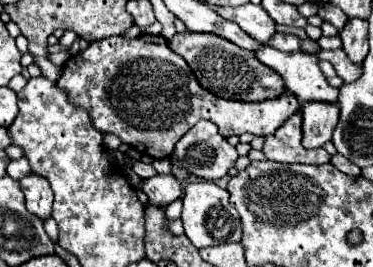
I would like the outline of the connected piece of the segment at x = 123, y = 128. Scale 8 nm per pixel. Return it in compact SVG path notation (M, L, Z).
M161 35L93 41L85 51L71 55L63 65L57 87L67 93L73 107L83 107L89 113L97 131L113 133L141 155L153 159L167 159L175 143L201 119L213 121L223 137L243 133L265 137L277 131L277 127L299 109L295 95L281 95L261 103L243 103L209 93L199 85L185 59L173 53Z

